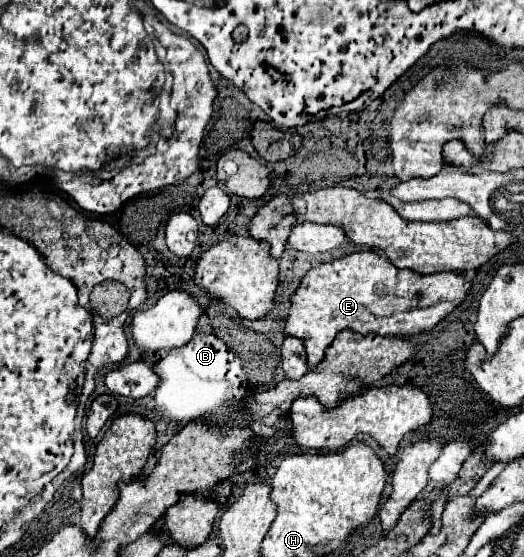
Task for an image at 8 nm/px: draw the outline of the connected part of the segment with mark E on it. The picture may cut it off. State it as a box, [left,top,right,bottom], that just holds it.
[284,252,472,368]

